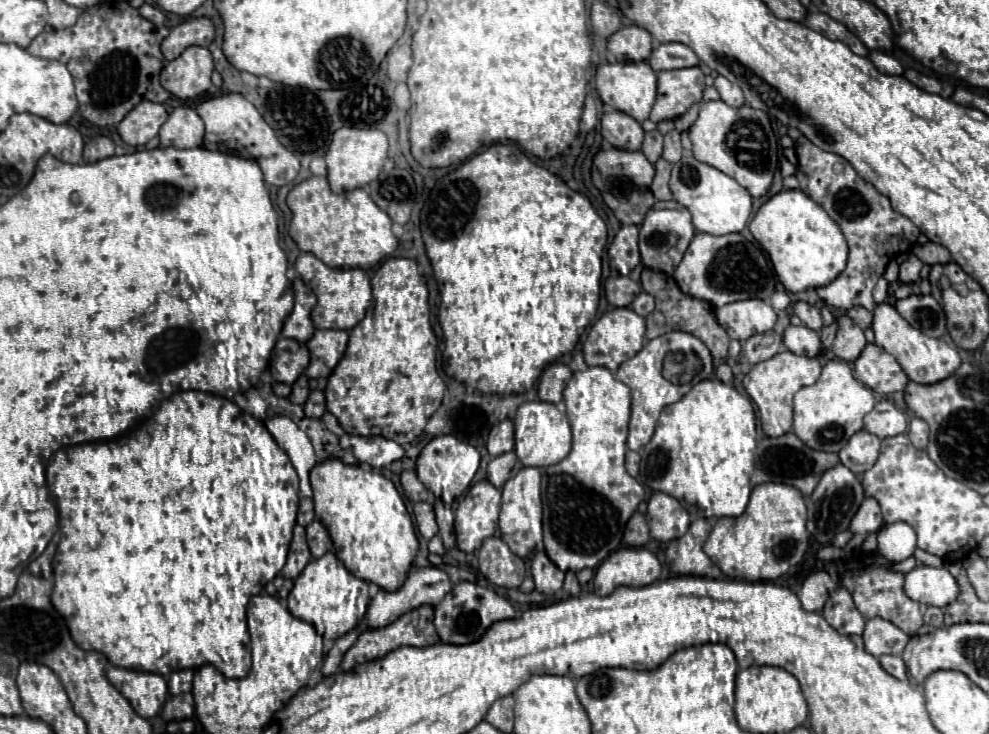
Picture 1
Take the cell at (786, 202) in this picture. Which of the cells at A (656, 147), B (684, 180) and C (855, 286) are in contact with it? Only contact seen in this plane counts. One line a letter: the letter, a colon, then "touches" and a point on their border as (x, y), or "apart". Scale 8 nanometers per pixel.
A: apart
B: touches (751, 217)
C: touches (840, 231)

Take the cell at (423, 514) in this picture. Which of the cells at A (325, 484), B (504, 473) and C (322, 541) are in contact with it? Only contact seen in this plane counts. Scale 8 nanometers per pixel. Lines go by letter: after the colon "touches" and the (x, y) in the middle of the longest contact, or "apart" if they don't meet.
A: touches (414, 525)
B: apart
C: apart

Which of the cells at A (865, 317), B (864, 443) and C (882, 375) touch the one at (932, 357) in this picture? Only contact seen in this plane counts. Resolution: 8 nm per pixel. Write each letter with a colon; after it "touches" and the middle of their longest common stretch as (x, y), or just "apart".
A: touches (872, 319)
B: apart
C: touches (895, 358)

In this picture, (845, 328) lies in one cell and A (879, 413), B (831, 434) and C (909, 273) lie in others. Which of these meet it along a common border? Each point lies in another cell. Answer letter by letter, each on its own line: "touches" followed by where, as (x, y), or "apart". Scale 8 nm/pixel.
A: apart
B: touches (843, 360)
C: apart

